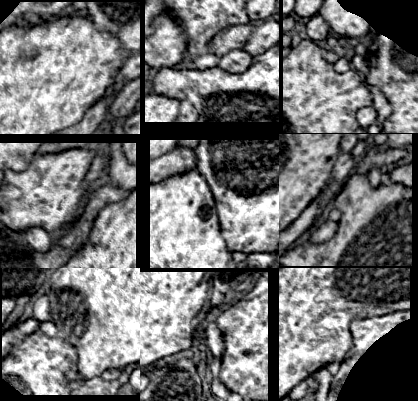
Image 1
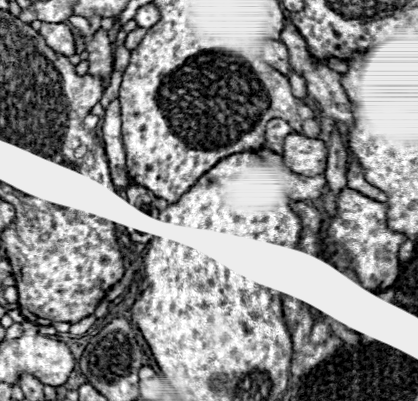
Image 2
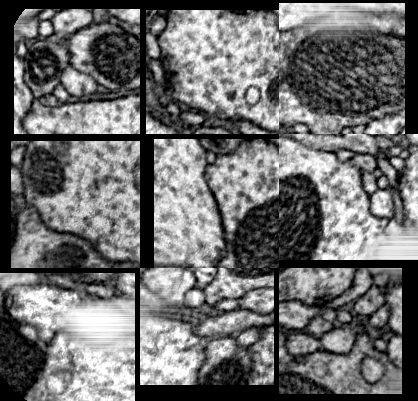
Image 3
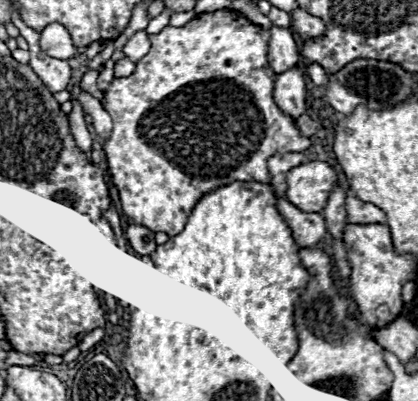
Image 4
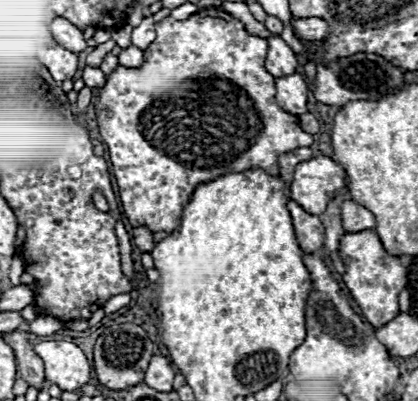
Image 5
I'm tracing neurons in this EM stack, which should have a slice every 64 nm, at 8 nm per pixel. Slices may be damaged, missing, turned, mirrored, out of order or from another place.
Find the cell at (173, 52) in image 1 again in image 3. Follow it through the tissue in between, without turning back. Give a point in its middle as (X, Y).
(227, 325)

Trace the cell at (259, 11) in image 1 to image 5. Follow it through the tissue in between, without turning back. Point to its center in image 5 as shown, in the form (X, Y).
(310, 29)

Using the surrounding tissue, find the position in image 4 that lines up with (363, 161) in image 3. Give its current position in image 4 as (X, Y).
(106, 85)

